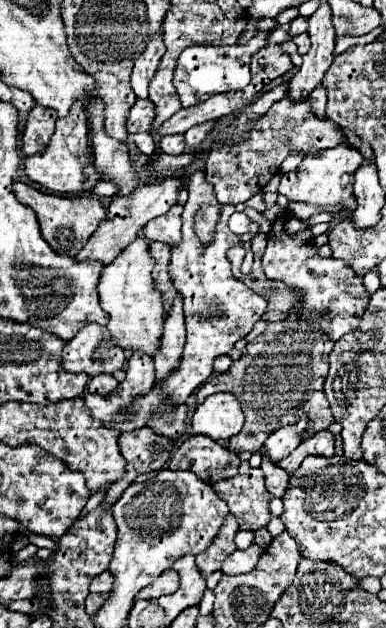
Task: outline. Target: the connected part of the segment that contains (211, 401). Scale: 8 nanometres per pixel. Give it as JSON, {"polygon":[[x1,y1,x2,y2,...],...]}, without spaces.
{"polygon":[[216,393,206,397,202,405,192,415,194,433,208,435,216,441,226,441,234,437,244,425,244,415,240,403,232,393]]}

